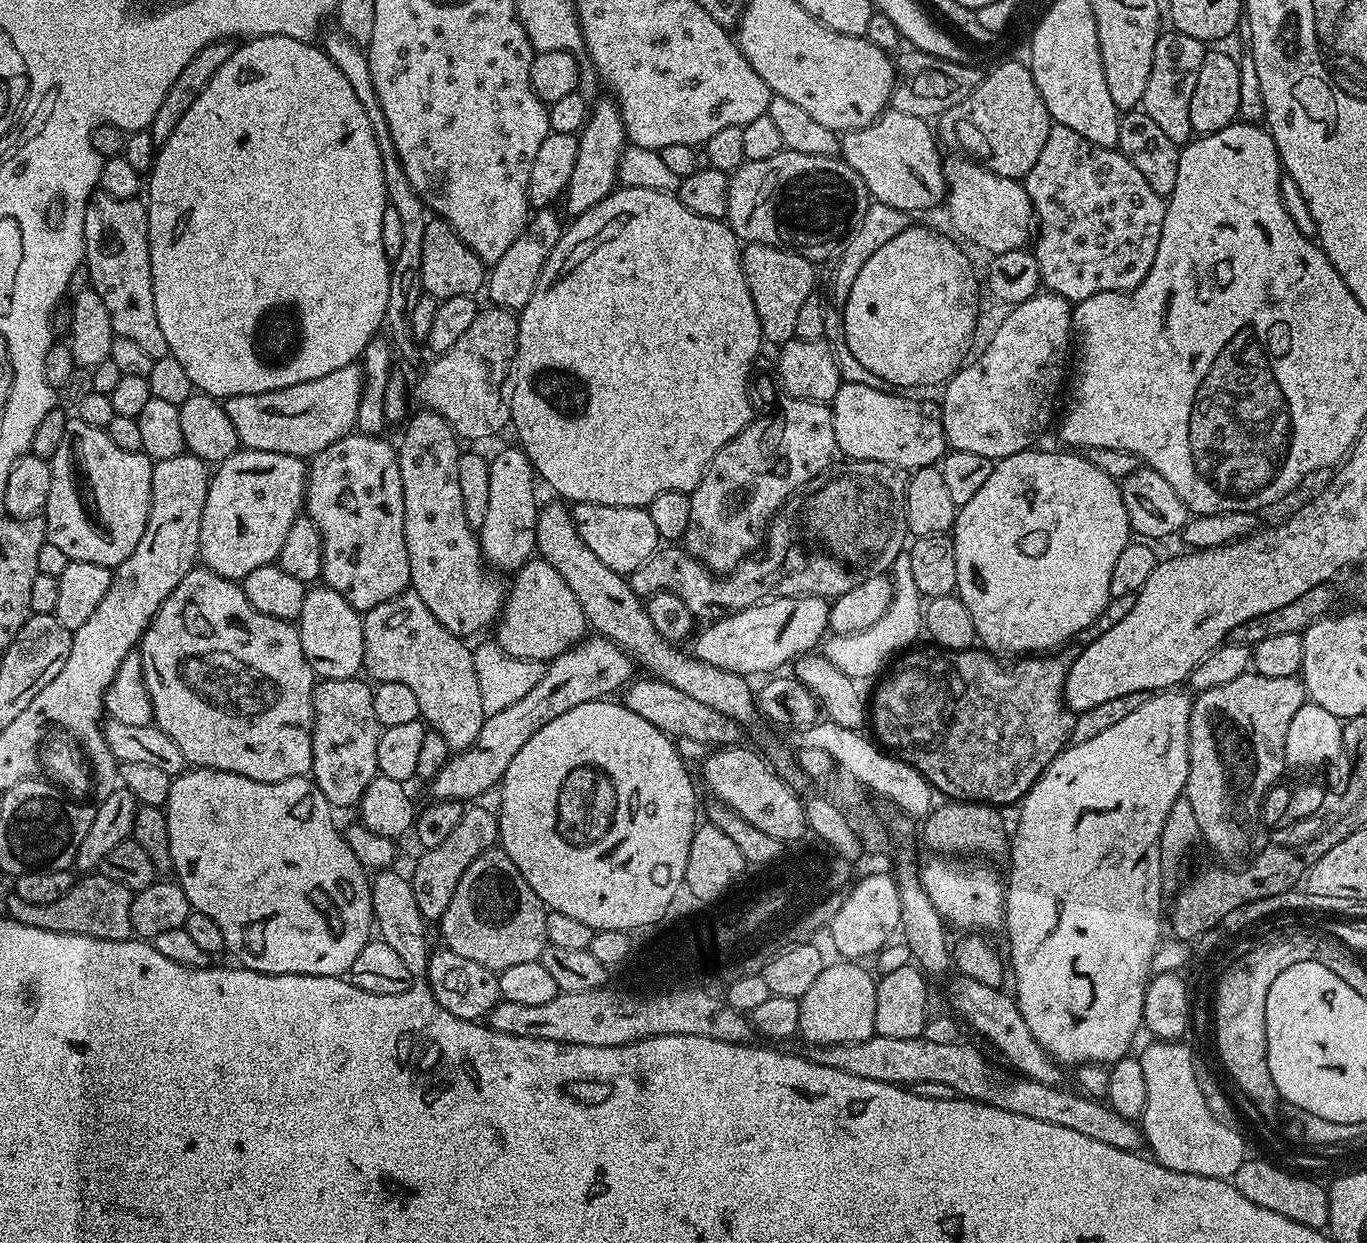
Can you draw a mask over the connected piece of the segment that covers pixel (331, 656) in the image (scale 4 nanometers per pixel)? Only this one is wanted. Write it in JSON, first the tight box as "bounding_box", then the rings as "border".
{"bounding_box":[298,586,364,680],"border":[[[327,586],[309,587],[304,594],[298,627],[302,650],[320,680],[351,680],[361,675],[364,667],[364,618],[341,592]]]}

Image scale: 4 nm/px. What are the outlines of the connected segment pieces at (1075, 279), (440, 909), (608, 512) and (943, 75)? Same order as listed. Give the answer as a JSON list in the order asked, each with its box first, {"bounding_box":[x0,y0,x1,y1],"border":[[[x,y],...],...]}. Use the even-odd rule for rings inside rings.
[{"bounding_box":[1022,123,1166,302],"border":[[[1053,123],[1038,162],[1034,162],[1022,183],[1038,225],[1034,255],[1040,282],[1051,295],[1079,302],[1103,292],[1132,292],[1150,274],[1162,238],[1166,200],[1142,178],[1138,166],[1116,148],[1103,148],[1082,138],[1082,134],[1074,134],[1070,126]]]},{"bounding_box":[410,806,500,922],"border":[[[476,806],[465,807],[462,822],[458,822],[458,826],[454,826],[454,831],[439,846],[419,853],[420,861],[417,862],[412,874],[410,873],[414,899],[424,919],[428,922],[438,922],[446,914],[446,906],[450,906],[450,898],[454,898],[454,890],[458,890],[458,882],[462,878],[462,874],[466,874],[466,866],[470,866],[470,862],[474,862],[474,858],[478,858],[478,854],[497,847],[500,839],[500,821],[497,813],[493,809],[491,812],[488,808],[472,807]]]},{"bounding_box":[572,504,661,574],"border":[[[572,504],[572,521],[582,536],[582,542],[594,550],[598,562],[610,566],[610,570],[621,574],[630,574],[656,553],[661,543],[658,530],[654,530],[654,521],[647,507],[627,508],[626,506],[602,506],[601,504]]]},{"bounding_box":[891,50,972,118],"border":[[[917,50],[901,51],[895,57],[894,67],[898,77],[892,90],[891,107],[902,114],[914,114],[925,118],[938,118],[946,110],[958,106],[972,92],[972,68],[966,64],[955,64]]]}]

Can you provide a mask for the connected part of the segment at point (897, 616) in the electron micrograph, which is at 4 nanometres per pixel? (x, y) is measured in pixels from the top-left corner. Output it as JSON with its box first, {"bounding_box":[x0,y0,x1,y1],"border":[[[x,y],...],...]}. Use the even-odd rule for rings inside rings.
{"bounding_box":[822,554,924,682],"border":[[[907,554],[900,555],[892,563],[890,579],[892,582],[890,610],[886,610],[886,614],[882,614],[882,618],[878,618],[878,622],[874,622],[874,626],[870,626],[870,630],[855,632],[853,636],[832,636],[823,645],[822,654],[824,657],[834,666],[838,666],[838,670],[842,670],[842,674],[846,674],[854,681],[863,682],[867,676],[877,675],[876,677],[879,677],[881,675],[880,667],[899,648],[914,643],[919,636],[922,636],[924,622],[922,597],[918,585],[914,583],[914,570],[910,570],[910,558]]]}

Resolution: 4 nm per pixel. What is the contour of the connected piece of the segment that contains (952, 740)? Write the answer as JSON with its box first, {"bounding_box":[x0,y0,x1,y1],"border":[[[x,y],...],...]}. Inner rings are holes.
{"bounding_box":[922,644,1079,806],"border":[[[1065,644],[1051,654],[1028,654],[1003,664],[999,655],[983,647],[959,649],[955,653],[956,672],[964,683],[964,697],[956,713],[955,708],[951,713],[950,723],[942,736],[944,745],[940,748],[940,757],[930,757],[928,765],[922,768],[925,776],[934,778],[935,791],[952,802],[1001,806],[1023,801],[1024,795],[1036,785],[1036,779],[1073,739],[1072,727],[1077,717],[1065,705],[1064,683],[1068,677],[1068,665],[1075,662],[1079,653],[1074,646]]]}

